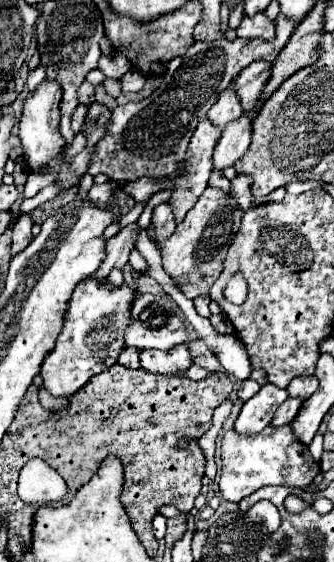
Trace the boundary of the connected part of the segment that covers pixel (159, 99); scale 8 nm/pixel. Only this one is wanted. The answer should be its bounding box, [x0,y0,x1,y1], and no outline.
[89,16,299,182]

